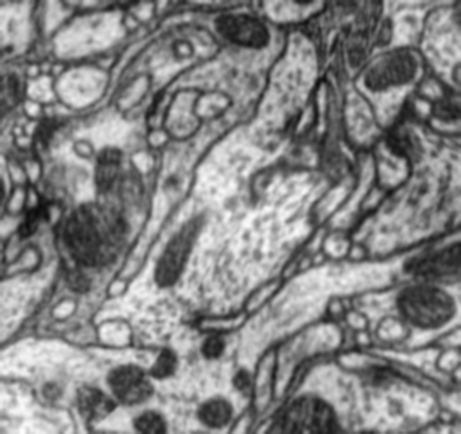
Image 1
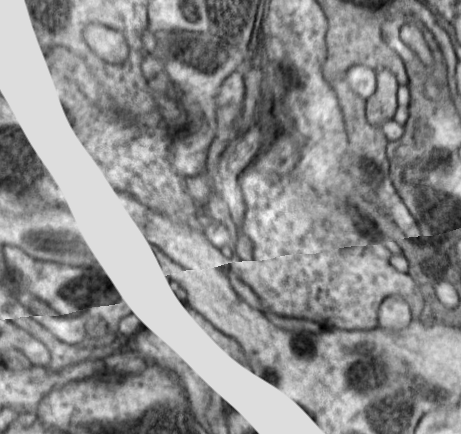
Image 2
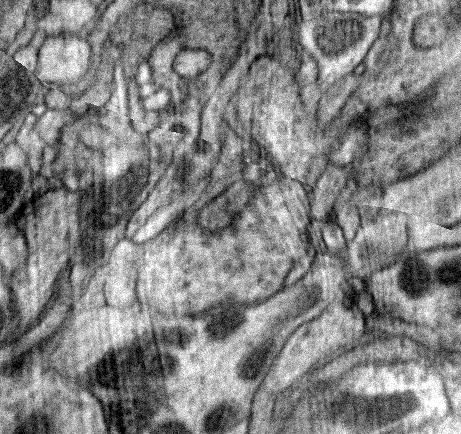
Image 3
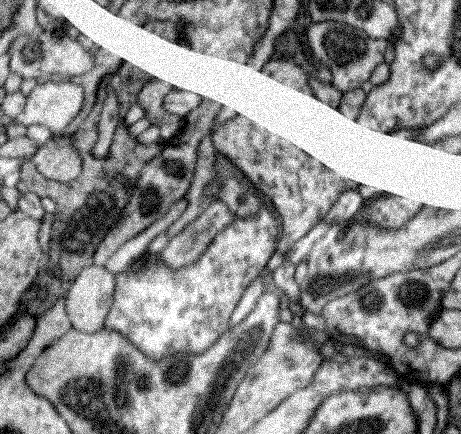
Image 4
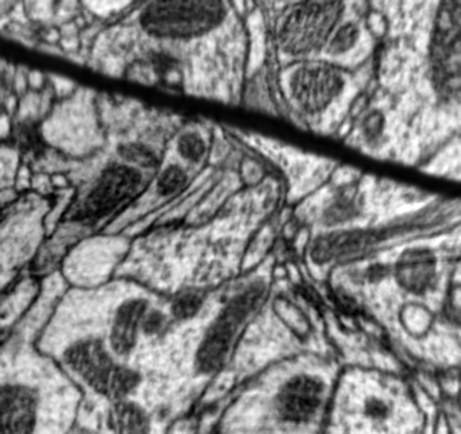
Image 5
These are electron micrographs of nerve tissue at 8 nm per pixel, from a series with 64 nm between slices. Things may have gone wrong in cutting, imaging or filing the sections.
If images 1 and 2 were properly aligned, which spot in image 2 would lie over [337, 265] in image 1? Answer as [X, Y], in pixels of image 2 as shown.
[209, 251]

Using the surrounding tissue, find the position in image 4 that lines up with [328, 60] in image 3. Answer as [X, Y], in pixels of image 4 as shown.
[338, 71]

